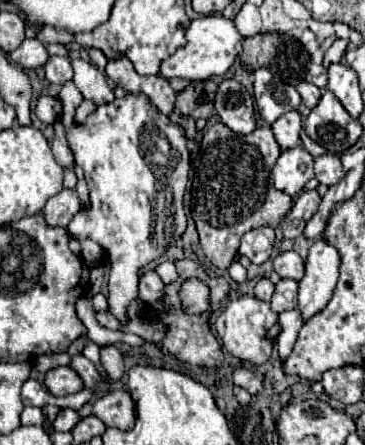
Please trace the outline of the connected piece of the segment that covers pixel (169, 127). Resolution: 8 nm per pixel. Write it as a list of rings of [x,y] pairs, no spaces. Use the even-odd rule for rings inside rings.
[[[67,81],[59,93],[59,101],[63,103],[63,115],[60,120],[65,125],[65,135],[69,141],[69,147],[75,153],[75,161],[85,171],[85,181],[89,185],[91,193],[91,207],[87,211],[79,211],[67,231],[71,237],[85,241],[93,239],[99,243],[109,261],[111,261],[111,275],[109,275],[109,311],[121,321],[121,325],[127,325],[127,307],[133,299],[137,299],[137,283],[139,283],[139,271],[151,263],[153,259],[159,259],[165,255],[165,251],[179,241],[187,227],[187,215],[183,209],[183,195],[187,187],[187,173],[189,173],[189,151],[187,151],[187,137],[181,125],[173,123],[167,115],[163,115],[143,93],[137,95],[125,95],[121,99],[113,99],[111,103],[99,105],[83,123],[73,123],[75,109],[83,101],[83,97],[73,81]],[[161,151],[167,155],[167,161],[149,161],[149,153]]]

